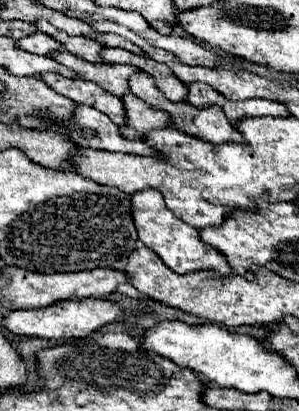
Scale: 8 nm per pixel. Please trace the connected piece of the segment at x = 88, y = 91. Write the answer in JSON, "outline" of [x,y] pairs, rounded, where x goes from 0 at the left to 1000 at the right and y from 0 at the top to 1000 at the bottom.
{"outline":[[[140,180],[134,185],[154,204],[167,204],[194,229],[247,243],[254,253],[288,253],[328,263],[355,282],[368,282],[395,307],[421,302],[421,268],[408,263],[408,243],[395,234],[361,229],[314,200],[294,195],[234,195],[194,180]]]}

